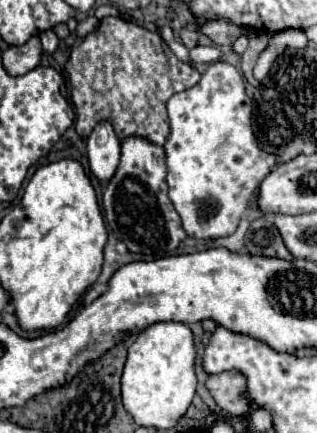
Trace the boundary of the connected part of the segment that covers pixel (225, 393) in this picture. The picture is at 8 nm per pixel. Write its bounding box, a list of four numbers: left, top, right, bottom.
[205,372,255,415]

